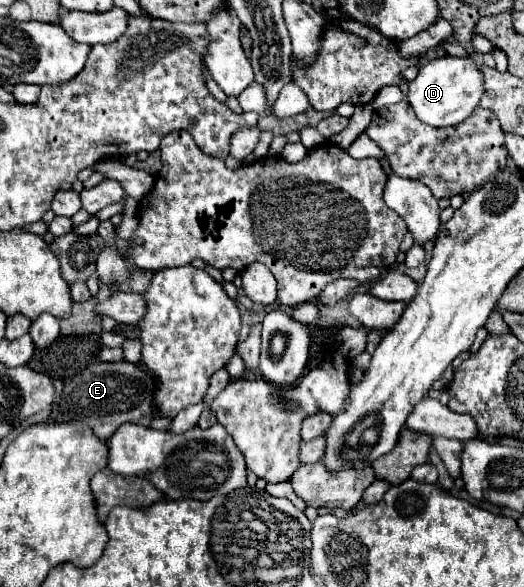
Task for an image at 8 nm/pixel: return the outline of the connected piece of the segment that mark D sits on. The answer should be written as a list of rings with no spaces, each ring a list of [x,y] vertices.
[[[440,56],[426,62],[418,76],[408,86],[406,100],[416,110],[416,116],[430,126],[454,126],[470,116],[470,112],[478,106],[484,96],[484,74],[476,66],[476,62],[468,58],[456,56]]]

